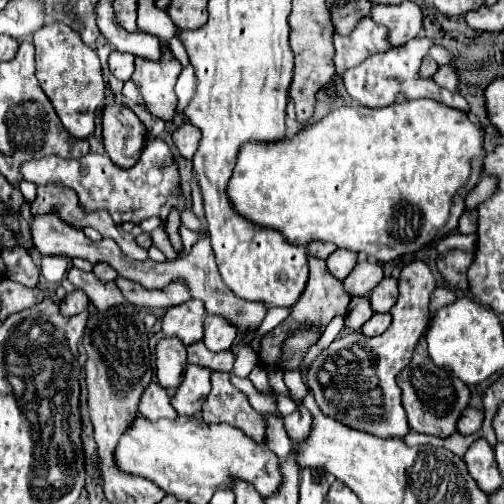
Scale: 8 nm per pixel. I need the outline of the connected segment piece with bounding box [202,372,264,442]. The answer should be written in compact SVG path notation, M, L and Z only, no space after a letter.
M214 372L212 374L212 392L210 396L206 398L204 402L204 408L202 408L202 418L206 422L212 422L212 424L220 424L220 422L226 422L230 426L236 426L240 428L242 432L246 432L252 440L256 442L262 442L264 440L264 414L256 412L246 394L242 394L240 390L236 390L232 384L230 384L230 374L226 372Z

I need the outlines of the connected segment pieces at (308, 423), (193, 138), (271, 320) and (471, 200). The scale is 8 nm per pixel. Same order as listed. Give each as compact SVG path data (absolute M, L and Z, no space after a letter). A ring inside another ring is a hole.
M298 406L298 410L290 416L284 416L284 426L288 436L292 436L292 444L300 444L300 440L308 438L312 430L312 416L306 406Z
M184 122L182 126L178 126L172 134L172 140L178 148L178 152L186 158L186 160L192 160L196 148L198 148L198 142L200 142L200 130L196 126L192 126L190 122Z
M273 307L270 308L257 330L257 336L251 343L251 348L258 353L261 338L270 330L278 326L283 320L285 320L291 313L291 307Z
M484 176L476 188L466 196L466 208L476 208L484 200L488 200L496 192L496 178L494 176Z

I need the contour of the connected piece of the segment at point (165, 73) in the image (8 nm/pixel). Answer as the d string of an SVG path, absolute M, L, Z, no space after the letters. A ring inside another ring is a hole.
M164 50L160 62L136 58L132 82L138 86L146 110L164 122L170 122L176 114L174 84L180 72L182 66L170 50Z

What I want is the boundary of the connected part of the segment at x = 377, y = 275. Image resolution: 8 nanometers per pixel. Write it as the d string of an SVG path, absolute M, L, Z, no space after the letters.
M358 262L354 272L348 274L344 280L344 288L350 296L370 296L370 292L378 286L378 282L384 278L382 264L378 262Z

